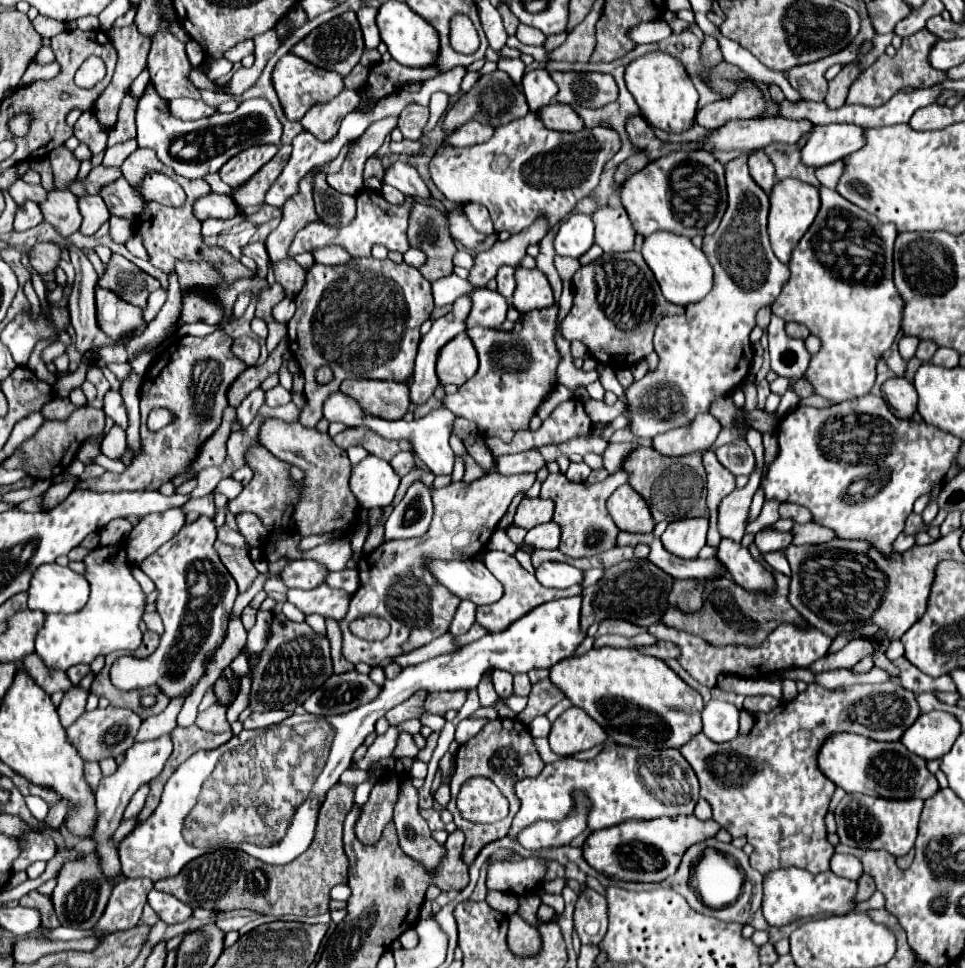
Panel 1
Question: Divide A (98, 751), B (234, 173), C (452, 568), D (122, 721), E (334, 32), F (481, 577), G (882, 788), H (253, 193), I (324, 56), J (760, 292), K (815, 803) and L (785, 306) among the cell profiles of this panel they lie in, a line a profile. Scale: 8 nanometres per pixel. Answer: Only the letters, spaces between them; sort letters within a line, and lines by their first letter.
A D
B
C F
E I
G
H
J
K
L

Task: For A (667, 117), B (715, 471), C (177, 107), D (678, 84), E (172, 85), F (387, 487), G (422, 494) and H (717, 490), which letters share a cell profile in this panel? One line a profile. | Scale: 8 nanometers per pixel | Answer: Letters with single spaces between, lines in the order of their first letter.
A D
B H
C
E
F
G

